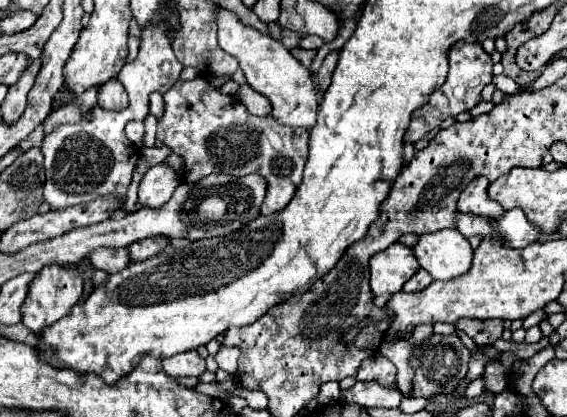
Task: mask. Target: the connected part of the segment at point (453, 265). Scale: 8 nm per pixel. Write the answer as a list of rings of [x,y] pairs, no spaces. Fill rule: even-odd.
[[[442,229],[422,235],[414,251],[420,267],[428,271],[432,279],[440,281],[456,279],[472,265],[472,247],[456,229]]]

